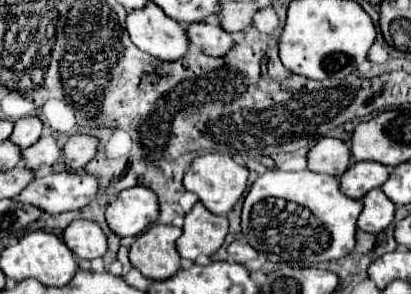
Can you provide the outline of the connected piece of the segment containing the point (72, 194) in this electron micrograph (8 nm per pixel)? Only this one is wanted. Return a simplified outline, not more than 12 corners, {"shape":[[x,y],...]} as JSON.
{"shape":[[59,172],[33,180],[17,200],[45,214],[81,210],[97,178]]}

